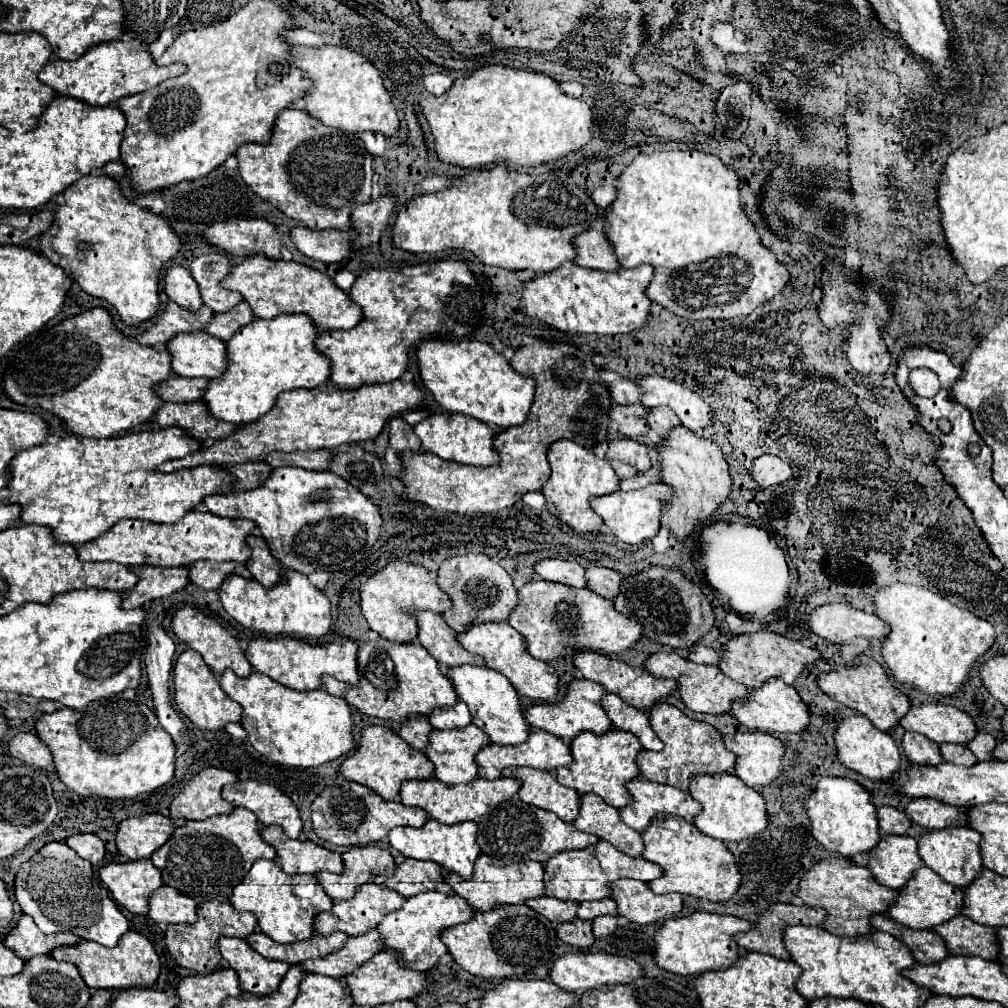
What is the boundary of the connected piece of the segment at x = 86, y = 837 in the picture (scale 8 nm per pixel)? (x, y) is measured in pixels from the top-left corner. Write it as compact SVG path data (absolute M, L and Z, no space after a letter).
M93 833L71 835L71 837L65 839L65 843L67 843L73 851L77 851L79 857L91 861L93 865L99 863L99 861L103 859L103 855L105 855L105 845L103 845L103 841L101 841L97 835L93 835Z

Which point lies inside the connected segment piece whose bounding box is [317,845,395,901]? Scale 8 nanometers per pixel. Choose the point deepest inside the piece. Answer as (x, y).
(361, 863)

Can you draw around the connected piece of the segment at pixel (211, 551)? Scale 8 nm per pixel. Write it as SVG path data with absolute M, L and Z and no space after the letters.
M189 511L181 521L173 525L121 519L101 537L83 543L75 549L81 561L115 561L127 567L187 567L199 559L245 563L251 555L251 549L245 539L251 535L253 529L255 523L249 519L225 519L211 513Z

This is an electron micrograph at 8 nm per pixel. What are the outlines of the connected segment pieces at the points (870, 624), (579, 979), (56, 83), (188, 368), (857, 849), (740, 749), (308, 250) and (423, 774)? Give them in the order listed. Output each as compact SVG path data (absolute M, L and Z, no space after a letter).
M847 603L821 605L807 615L805 623L815 635L835 645L855 637L883 639L889 633L889 625L883 623L877 615L859 611Z
M565 953L549 969L549 979L559 985L559 989L567 989L571 993L583 993L587 989L599 989L615 983L631 983L637 977L641 977L641 967L633 959L607 953Z
M109 41L91 47L77 61L47 61L37 77L41 79L41 83L49 85L55 93L63 97L73 97L93 107L103 107L115 103L121 97L147 91L161 81L177 77L181 73L185 73L185 65L181 63L157 67L147 53L147 45L141 45L137 41Z
M177 333L169 341L171 371L179 377L215 379L227 369L225 343L209 333Z
M823 777L819 779L813 793L805 799L805 811L811 821L811 835L825 849L841 853L845 857L865 853L879 841L877 809L869 803L871 793L853 779Z
M759 731L723 735L725 747L735 753L735 775L755 791L769 785L781 773L783 743Z
M293 227L289 233L293 247L301 251L305 257L323 261L323 263L339 263L353 253L355 233L325 229L313 231L307 227Z
M369 725L369 727L363 727L363 731L361 731L359 747L341 763L339 775L345 777L347 781L355 781L359 785L373 789L373 793L377 793L385 801L393 801L399 797L401 781L433 777L433 763L425 757L423 751L409 747L409 743L405 743L391 729L379 727L379 725Z

